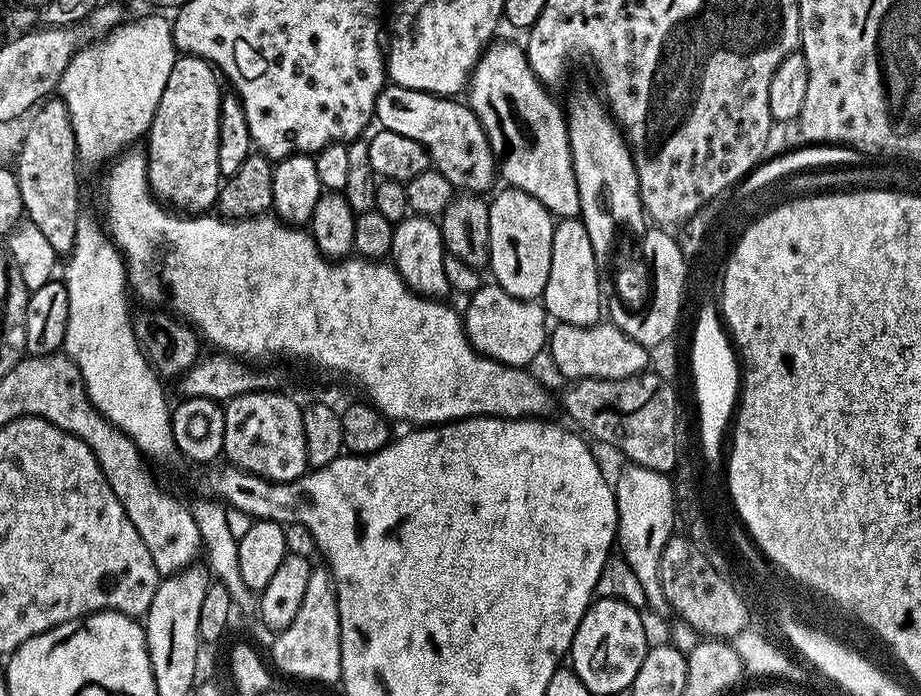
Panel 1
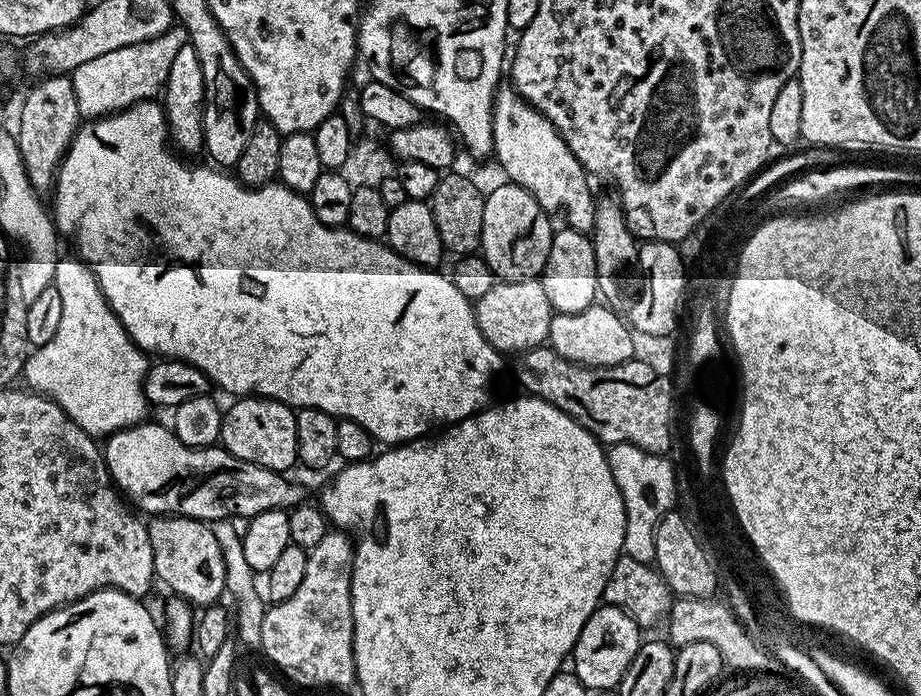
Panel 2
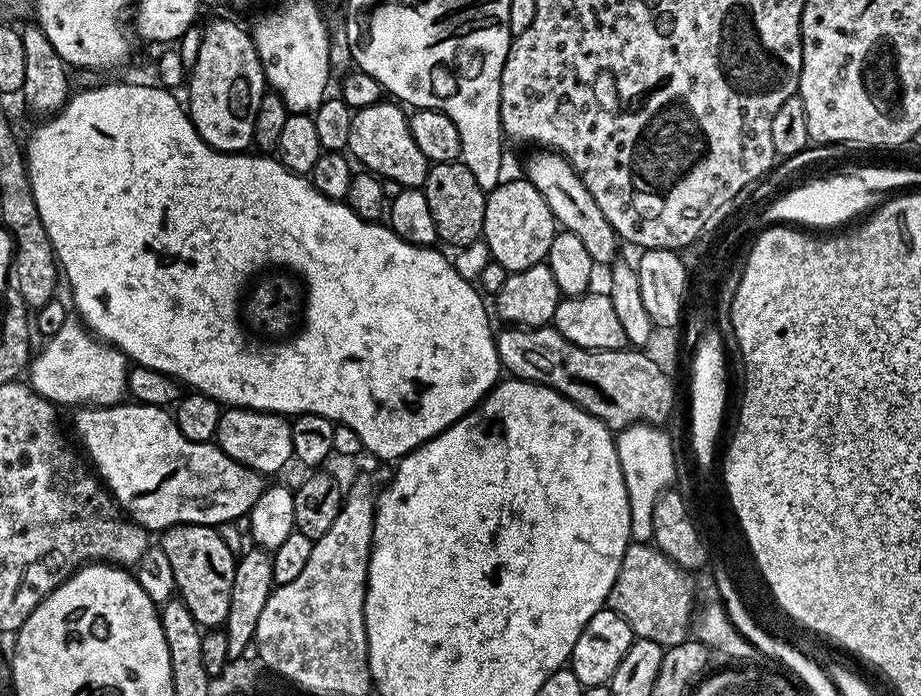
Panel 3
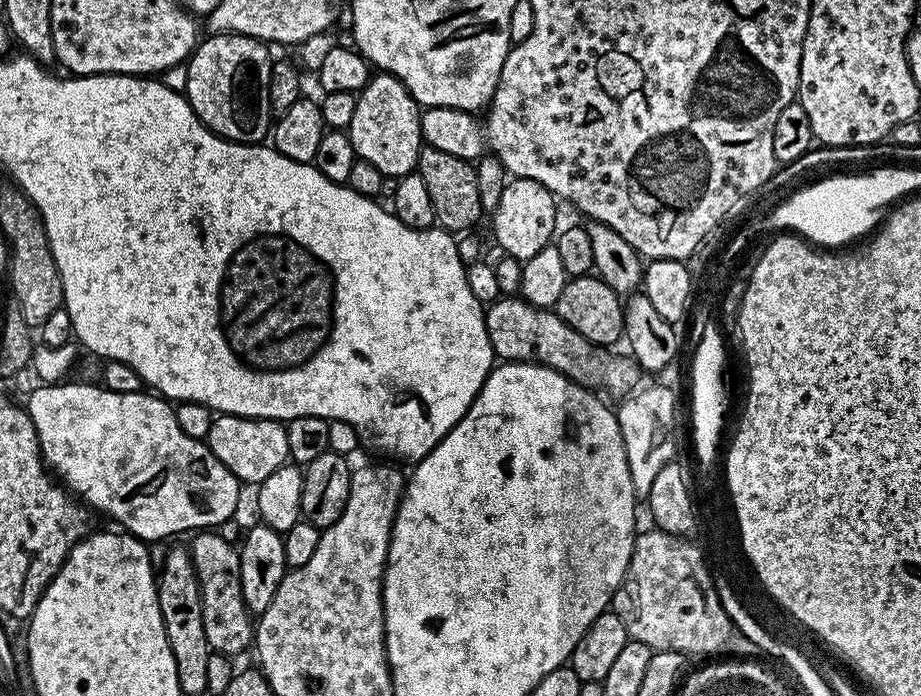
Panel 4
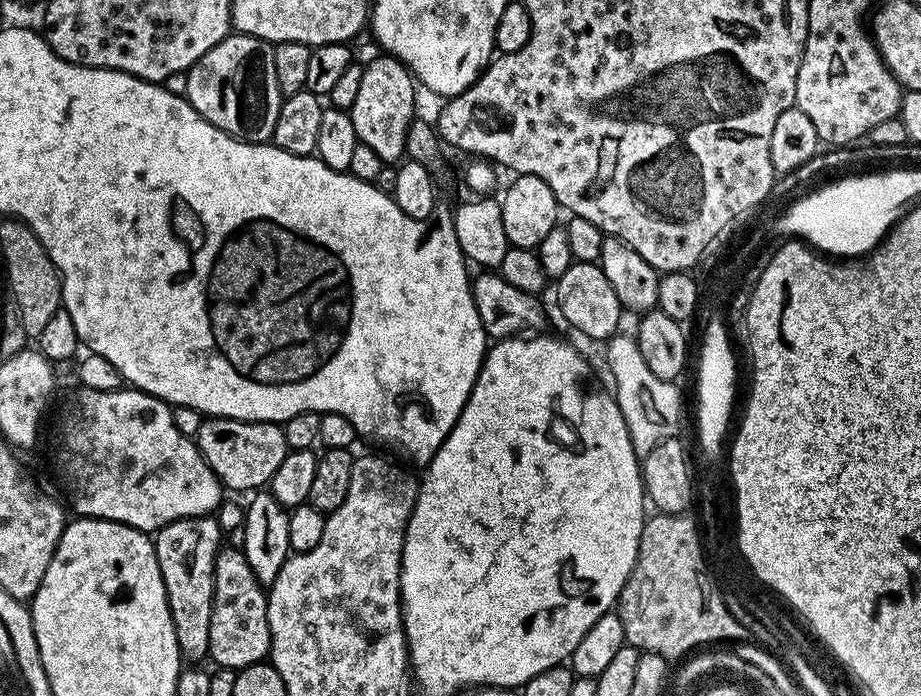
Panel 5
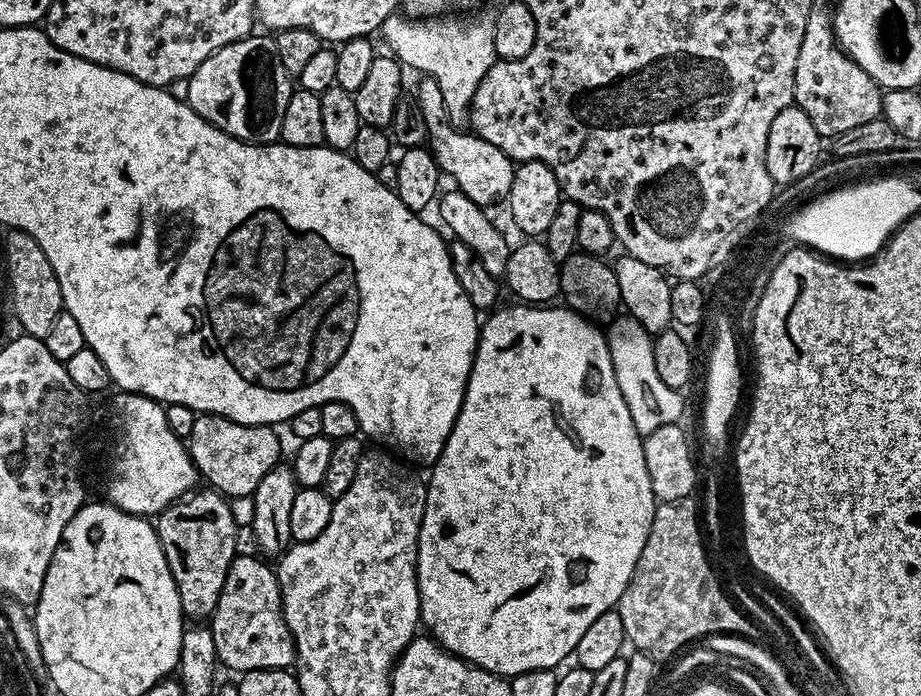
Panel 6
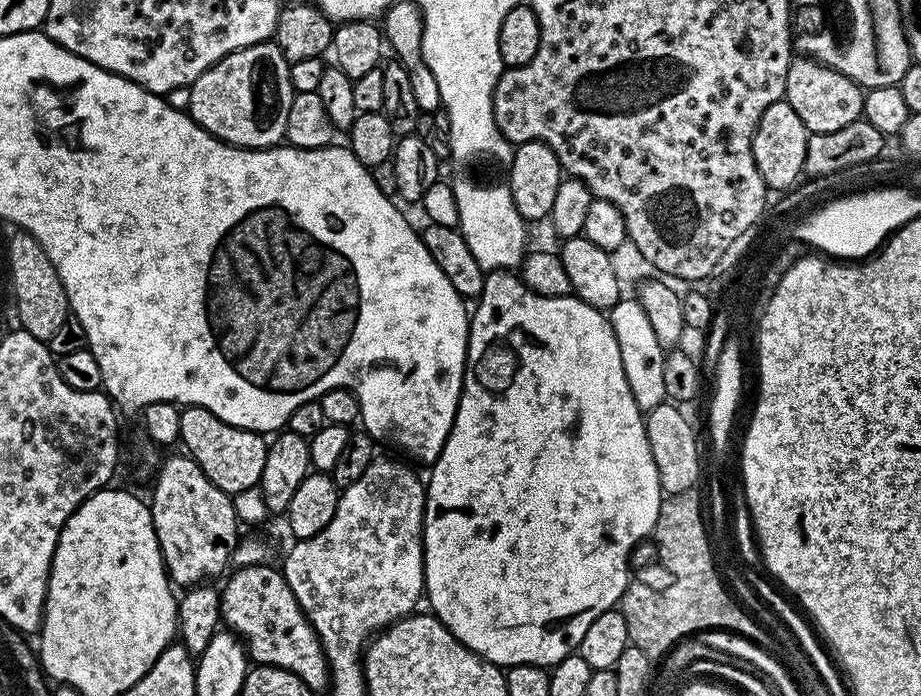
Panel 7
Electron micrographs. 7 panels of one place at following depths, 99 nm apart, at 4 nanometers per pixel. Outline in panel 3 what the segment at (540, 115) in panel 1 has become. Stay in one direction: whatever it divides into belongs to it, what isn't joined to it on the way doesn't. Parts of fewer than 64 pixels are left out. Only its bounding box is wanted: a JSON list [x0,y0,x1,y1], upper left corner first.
[526,150,618,265]

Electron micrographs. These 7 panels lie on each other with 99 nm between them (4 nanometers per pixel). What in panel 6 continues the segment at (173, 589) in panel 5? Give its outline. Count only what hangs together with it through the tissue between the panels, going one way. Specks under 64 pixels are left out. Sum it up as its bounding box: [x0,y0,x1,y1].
[154,490,238,622]

